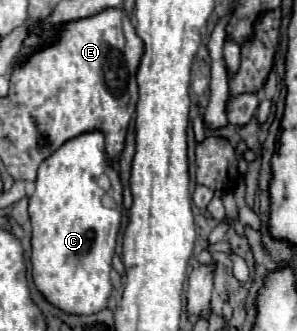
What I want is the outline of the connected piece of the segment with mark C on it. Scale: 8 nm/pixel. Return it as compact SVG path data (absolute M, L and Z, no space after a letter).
M101 132L81 134L67 140L57 152L41 162L35 182L35 192L29 198L31 218L31 260L33 282L39 292L57 308L69 314L93 314L107 306L111 296L111 258L115 254L115 240L121 226L121 180L105 156L105 140Z

